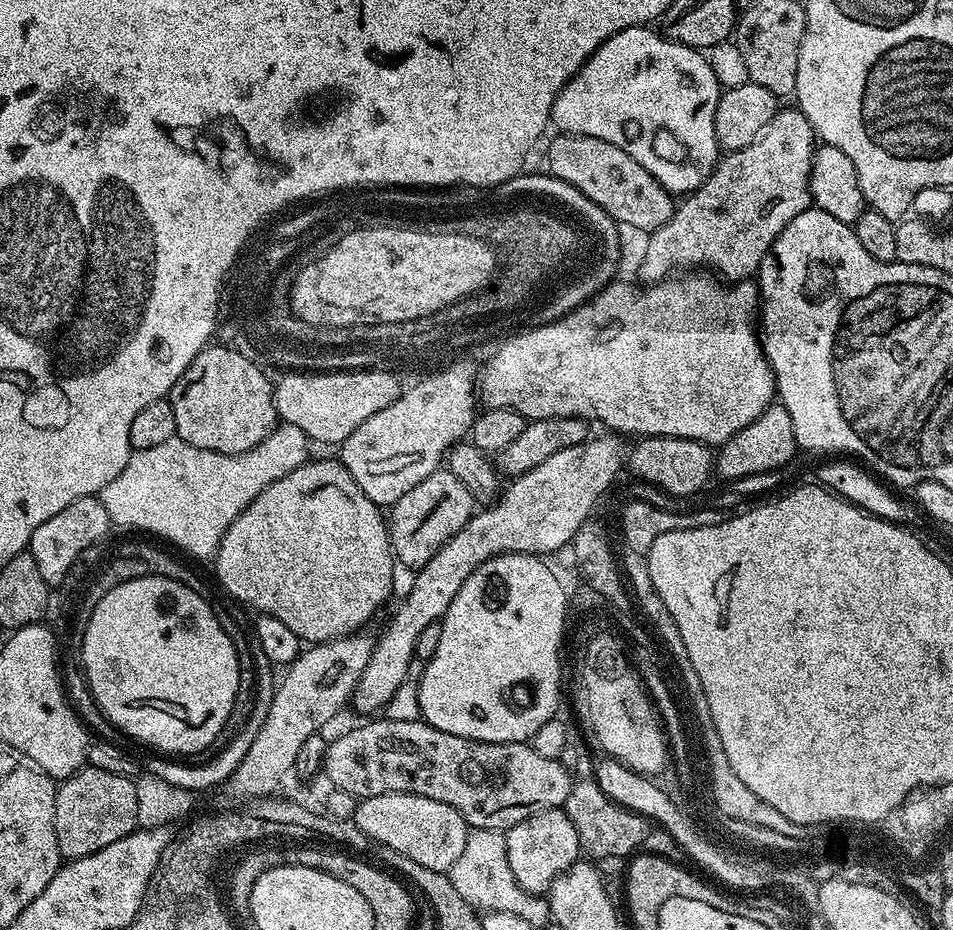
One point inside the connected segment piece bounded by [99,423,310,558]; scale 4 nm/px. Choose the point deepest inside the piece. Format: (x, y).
(190, 496)

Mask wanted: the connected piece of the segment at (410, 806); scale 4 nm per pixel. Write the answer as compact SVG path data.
M374 794L363 797L356 805L356 812L352 820L357 824L358 830L372 840L373 845L381 846L387 851L396 851L406 858L413 859L414 862L427 869L436 872L447 873L458 862L458 854L466 850L468 833L470 831L467 822L454 810L454 806L446 806L446 802L434 802L434 798L422 798L418 794Z

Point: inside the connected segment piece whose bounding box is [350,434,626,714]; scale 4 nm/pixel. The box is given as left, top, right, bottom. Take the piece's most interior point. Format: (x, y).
(542, 510)

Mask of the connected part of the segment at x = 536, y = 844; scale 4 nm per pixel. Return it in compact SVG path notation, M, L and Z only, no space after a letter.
M563 808L542 810L518 822L513 828L507 829L504 841L506 862L510 862L510 870L518 886L533 894L547 893L554 878L566 872L569 866L577 863L582 856L578 830L574 830L574 822L570 822Z

